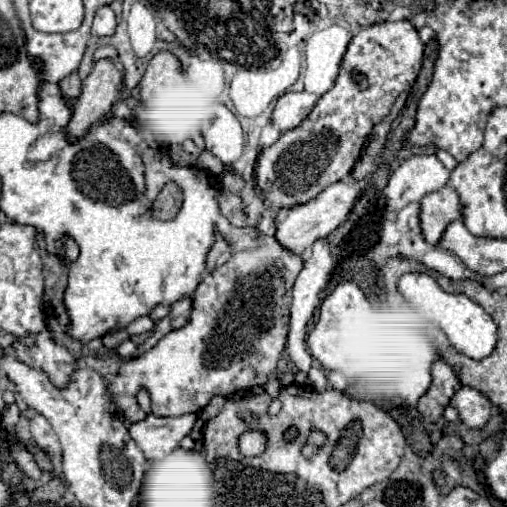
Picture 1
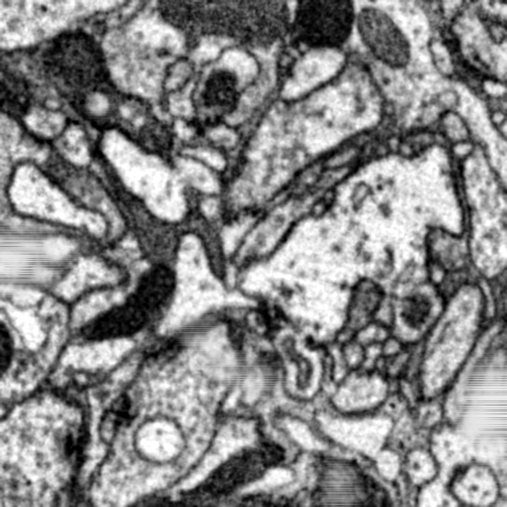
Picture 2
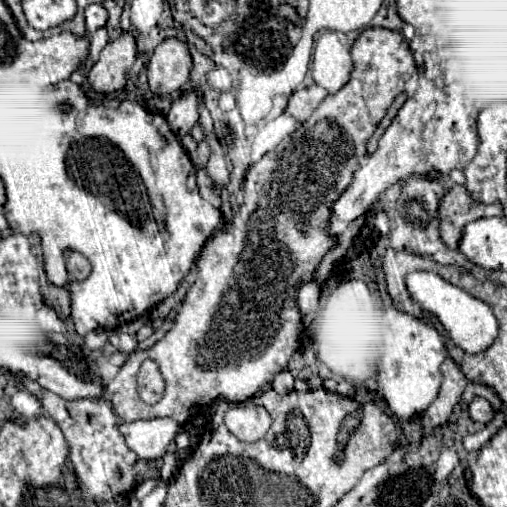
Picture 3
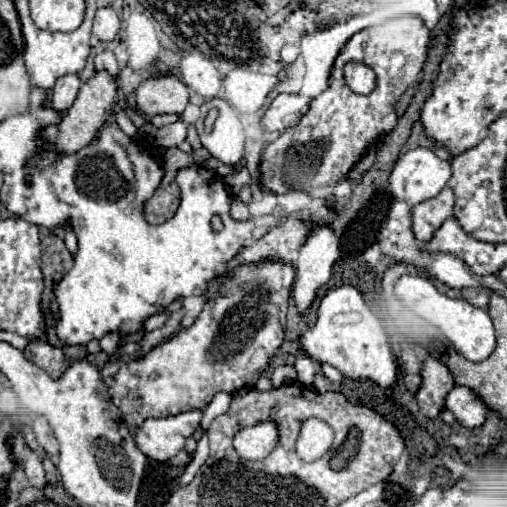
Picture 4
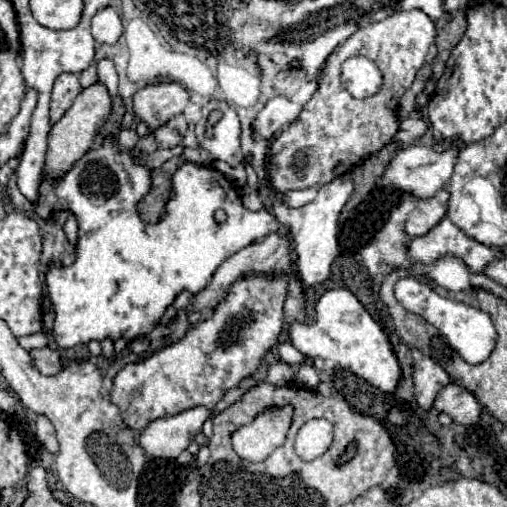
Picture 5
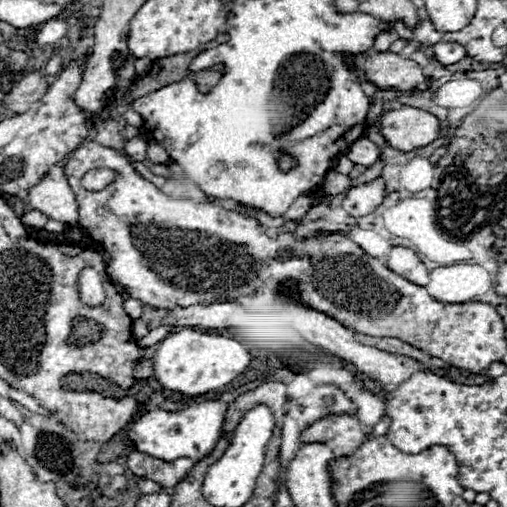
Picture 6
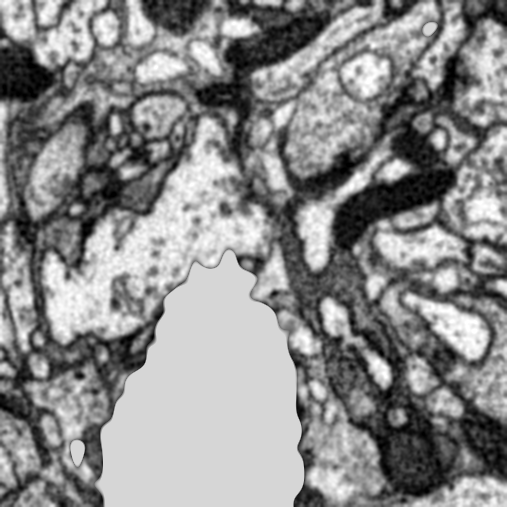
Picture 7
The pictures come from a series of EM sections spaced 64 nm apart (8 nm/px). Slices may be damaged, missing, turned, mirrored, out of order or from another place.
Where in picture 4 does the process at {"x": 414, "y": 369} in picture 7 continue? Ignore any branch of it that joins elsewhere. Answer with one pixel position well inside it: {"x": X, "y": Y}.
{"x": 437, "y": 381}

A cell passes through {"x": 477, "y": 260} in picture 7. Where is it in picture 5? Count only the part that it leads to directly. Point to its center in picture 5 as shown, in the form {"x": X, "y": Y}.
{"x": 506, "y": 272}

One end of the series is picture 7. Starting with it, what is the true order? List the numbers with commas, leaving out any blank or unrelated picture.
7, 2, 5, 4, 1, 6, 3

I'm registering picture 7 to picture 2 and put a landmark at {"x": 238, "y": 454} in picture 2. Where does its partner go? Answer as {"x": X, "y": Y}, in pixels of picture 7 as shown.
{"x": 286, "y": 55}

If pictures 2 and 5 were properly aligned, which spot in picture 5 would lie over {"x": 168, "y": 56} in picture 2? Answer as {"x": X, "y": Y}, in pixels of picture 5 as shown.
{"x": 322, "y": 458}

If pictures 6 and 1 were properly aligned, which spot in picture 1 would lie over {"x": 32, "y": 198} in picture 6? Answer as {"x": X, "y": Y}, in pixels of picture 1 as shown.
{"x": 151, "y": 457}

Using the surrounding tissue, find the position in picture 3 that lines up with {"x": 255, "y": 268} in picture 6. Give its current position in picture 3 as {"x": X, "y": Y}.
{"x": 268, "y": 255}

